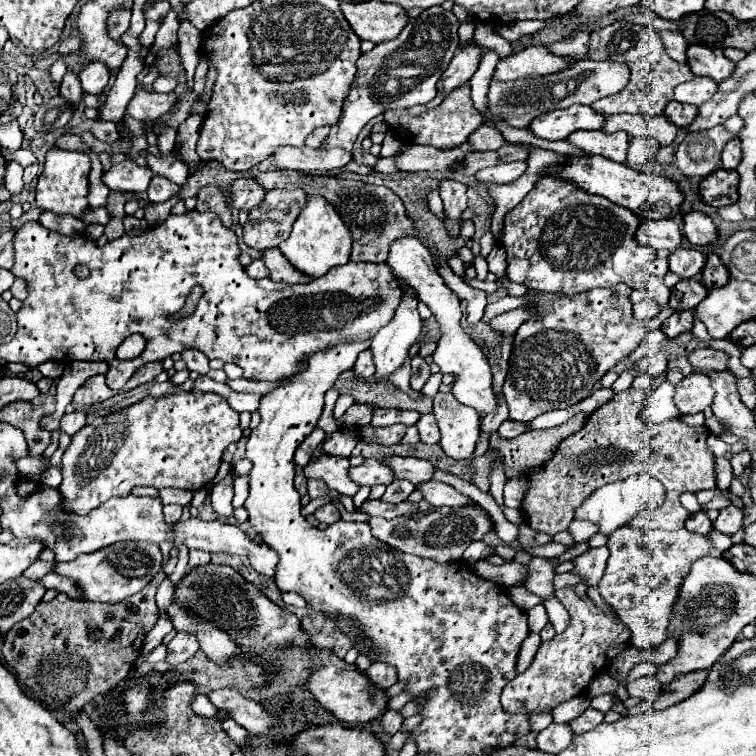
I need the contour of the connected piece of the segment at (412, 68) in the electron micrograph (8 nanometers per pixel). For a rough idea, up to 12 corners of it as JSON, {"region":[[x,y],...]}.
{"region":[[442,6],[358,58],[320,148],[352,152],[384,108],[436,96],[460,38]]}

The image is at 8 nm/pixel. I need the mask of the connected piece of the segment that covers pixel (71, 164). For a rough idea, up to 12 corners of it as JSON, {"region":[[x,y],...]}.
{"region":[[52,148],[36,208],[80,218],[88,210],[90,158]]}

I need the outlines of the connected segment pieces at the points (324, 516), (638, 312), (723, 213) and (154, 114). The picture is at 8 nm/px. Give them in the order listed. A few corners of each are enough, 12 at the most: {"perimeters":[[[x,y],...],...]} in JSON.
{"perimeters":[[[332,502],[314,512],[318,522],[334,524],[340,520]],[[654,298],[633,305],[638,320],[648,320],[658,314]],[[736,204],[718,208],[722,220],[728,222],[744,220]],[[146,67],[137,77],[136,92],[126,112],[140,122],[168,114],[178,96],[146,92]]]}

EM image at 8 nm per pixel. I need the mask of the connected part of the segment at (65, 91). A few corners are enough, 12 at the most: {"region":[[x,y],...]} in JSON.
{"region":[[68,70],[60,96],[76,110],[82,100],[78,74]]}

